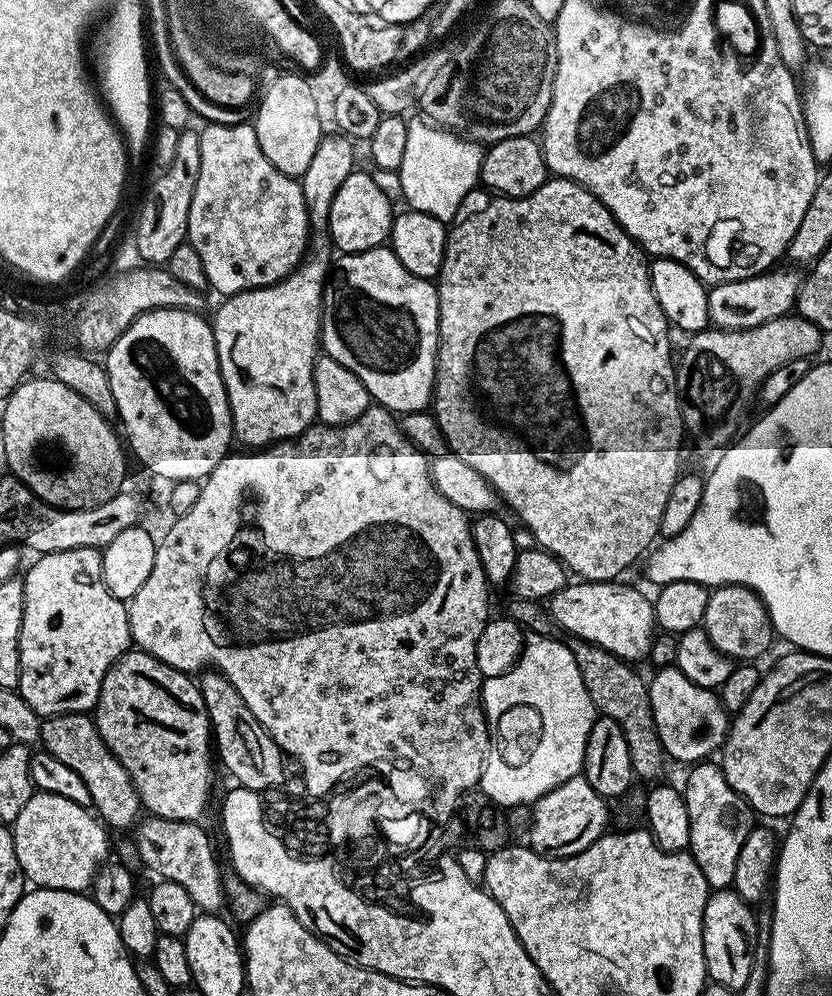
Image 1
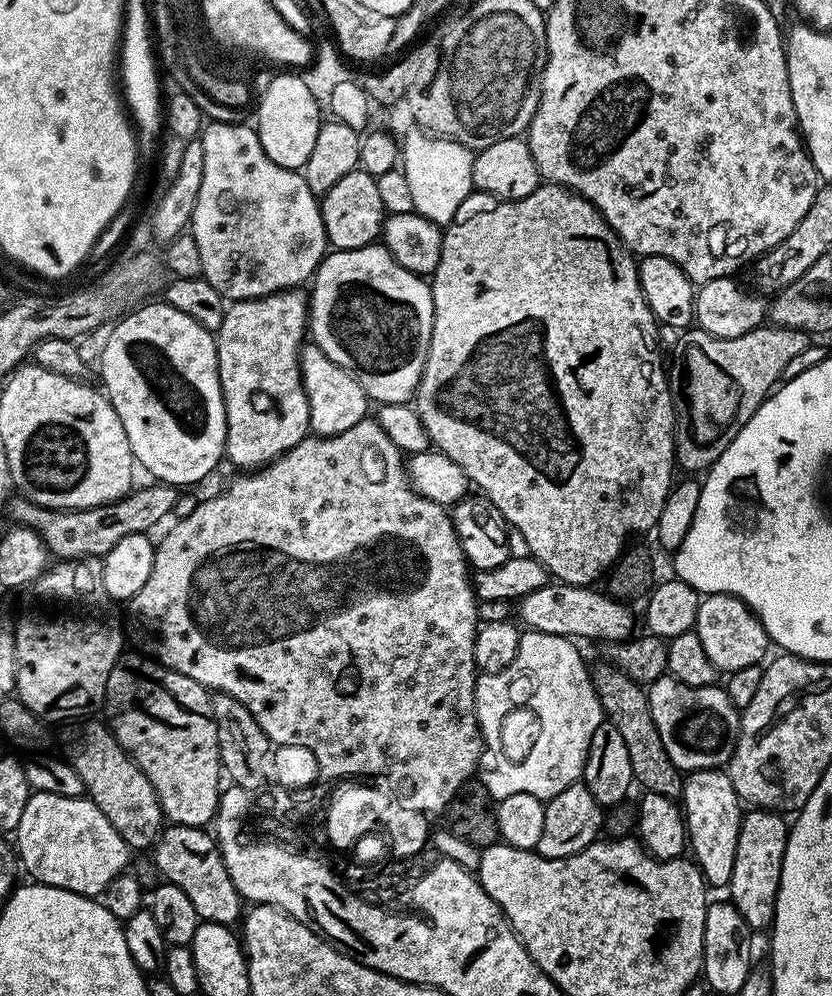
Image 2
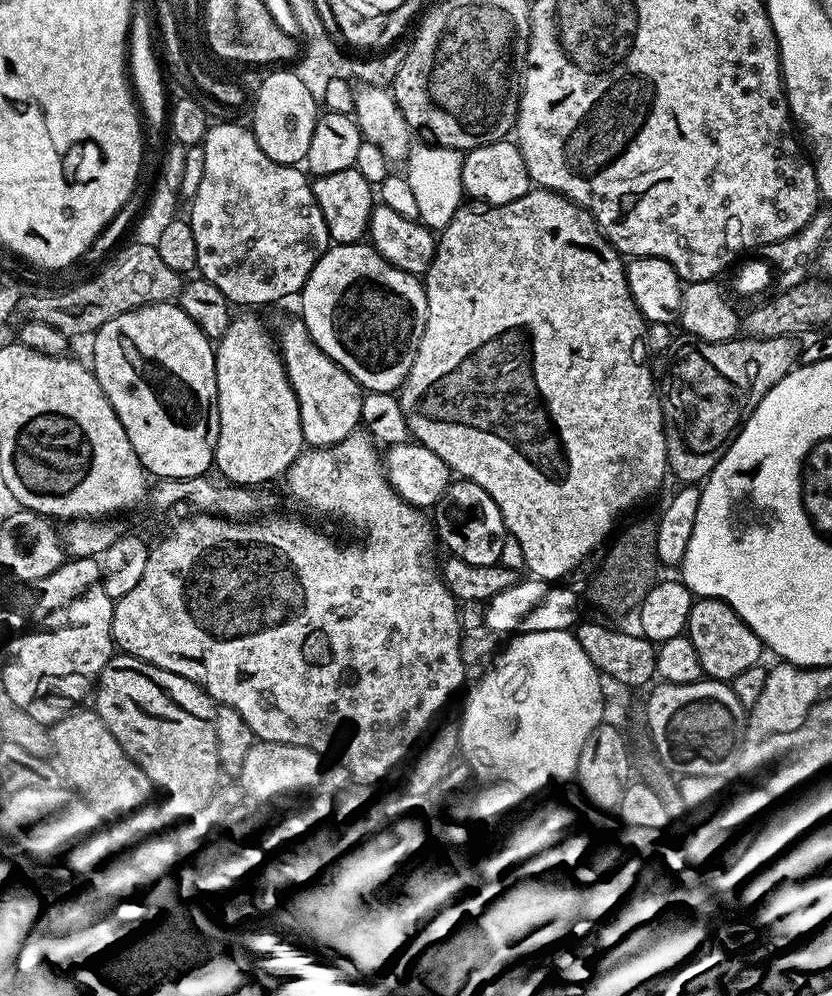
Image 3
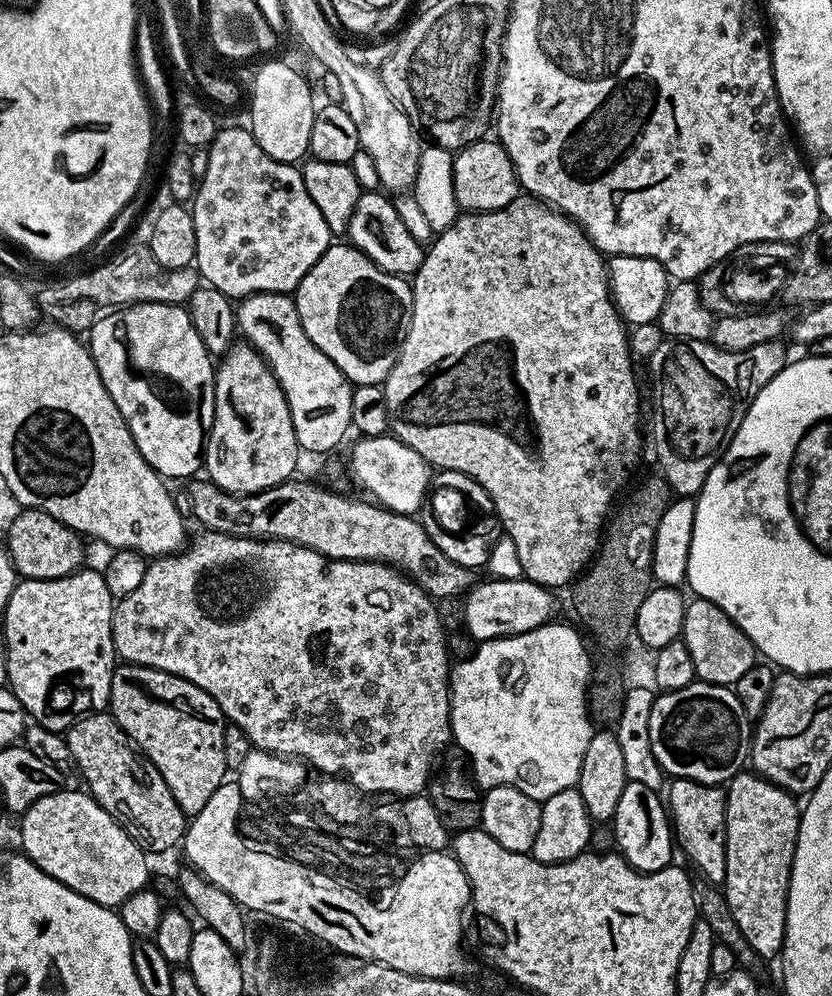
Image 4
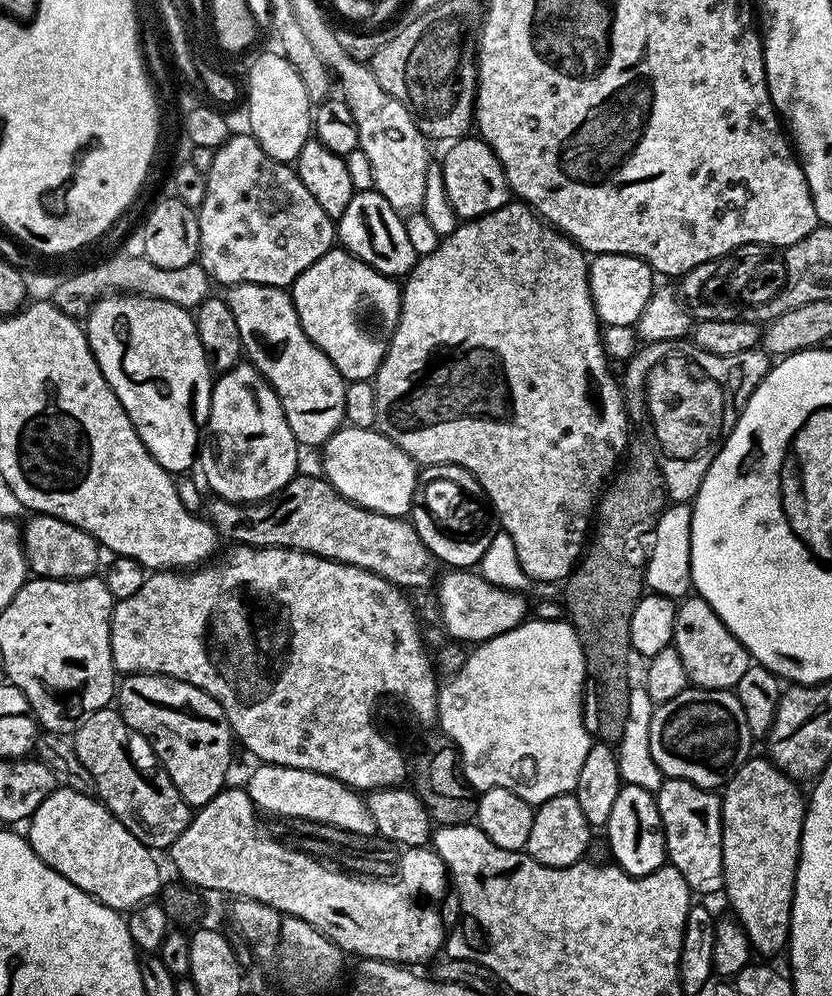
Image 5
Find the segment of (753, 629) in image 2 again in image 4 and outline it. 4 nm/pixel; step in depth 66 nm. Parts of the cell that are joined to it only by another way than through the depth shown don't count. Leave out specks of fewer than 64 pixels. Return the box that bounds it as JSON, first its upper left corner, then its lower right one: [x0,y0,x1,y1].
[682,598,758,686]

